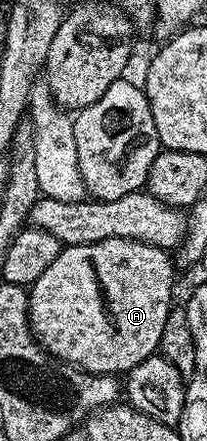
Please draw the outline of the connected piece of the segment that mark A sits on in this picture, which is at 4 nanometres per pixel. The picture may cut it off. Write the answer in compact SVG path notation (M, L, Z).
M129 238L60 247L57 259L29 288L32 334L50 356L83 372L95 372L98 376L130 372L133 366L159 351L161 330L165 330L165 318L171 313L171 291L175 288L175 268L167 256L170 255L164 249Z

